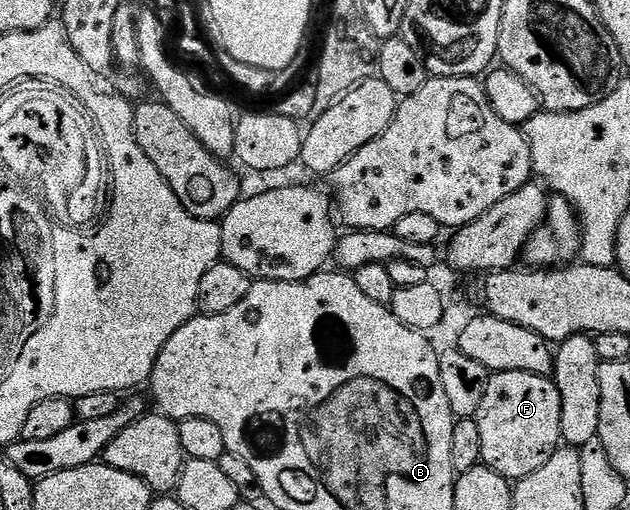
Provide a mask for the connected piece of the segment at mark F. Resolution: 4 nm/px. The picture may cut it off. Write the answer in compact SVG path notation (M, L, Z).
M492 374L475 419L482 440L481 463L509 480L519 480L530 476L530 472L538 472L538 468L542 468L542 464L546 464L546 460L550 460L562 446L562 396L555 381L543 374Z

